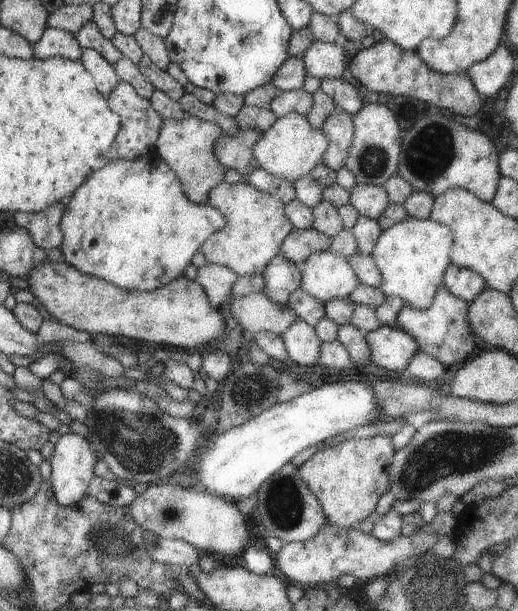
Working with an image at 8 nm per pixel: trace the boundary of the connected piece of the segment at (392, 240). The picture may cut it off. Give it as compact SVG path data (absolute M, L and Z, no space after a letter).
M409 217L385 229L371 254L381 272L382 282L378 288L387 298L405 300L408 307L425 310L431 308L452 266L454 242L455 234L452 230L430 218Z

